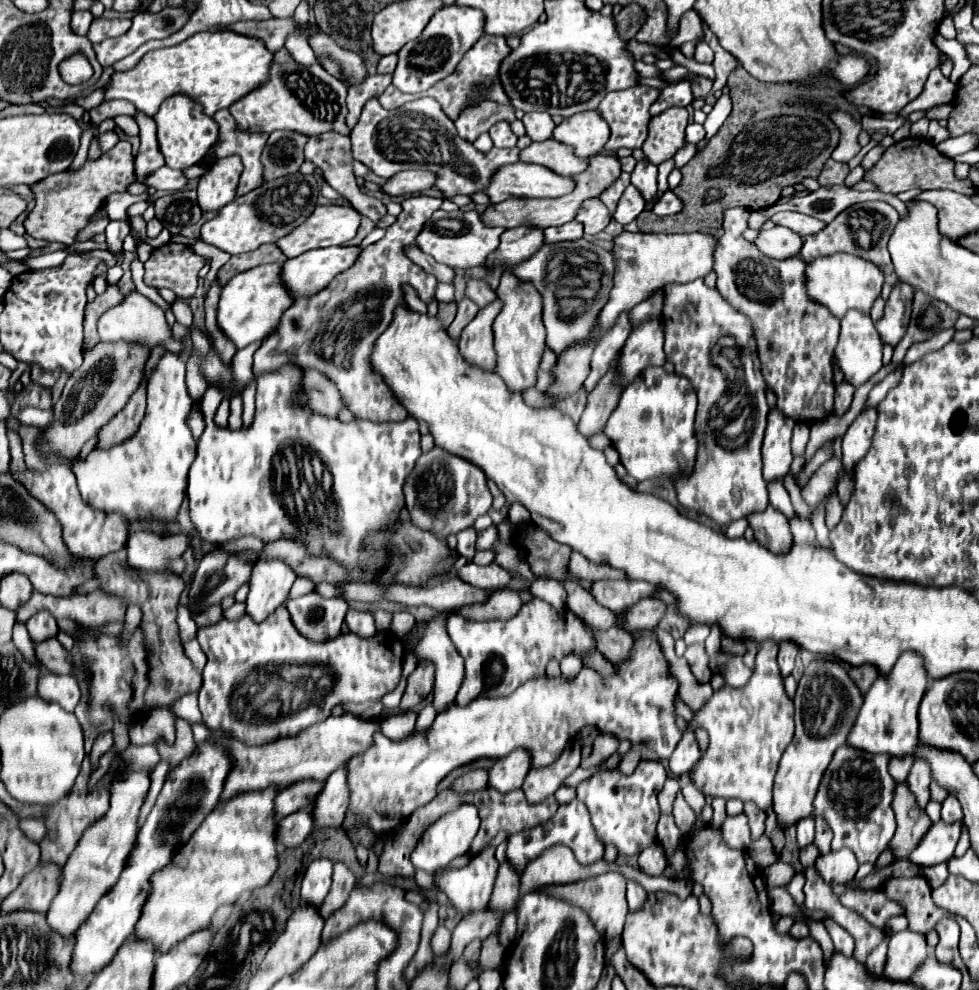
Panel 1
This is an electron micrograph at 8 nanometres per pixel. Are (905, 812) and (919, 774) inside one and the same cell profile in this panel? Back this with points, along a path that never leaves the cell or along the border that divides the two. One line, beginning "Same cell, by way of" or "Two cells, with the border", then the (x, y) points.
Two cells, with the border (905, 782), (906, 784), (908, 784), (908, 788), (912, 791), (912, 794), (914, 794), (916, 802), (922, 808), (925, 808)

